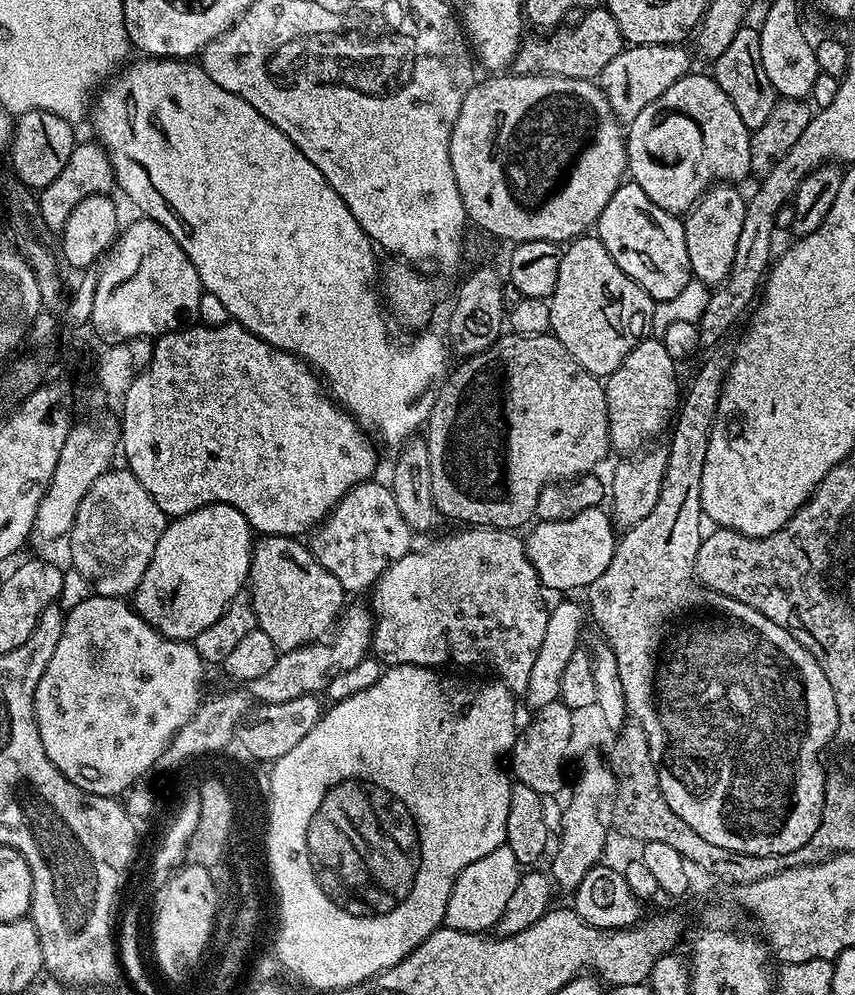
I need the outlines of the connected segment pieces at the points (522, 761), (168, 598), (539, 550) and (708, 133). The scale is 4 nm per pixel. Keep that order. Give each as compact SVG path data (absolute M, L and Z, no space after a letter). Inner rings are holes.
M560 700L538 708L534 718L517 733L510 749L515 779L545 798L561 790L564 784L564 766L567 765L566 747L572 731L572 711Z
M207 504L185 516L177 516L165 527L158 546L154 546L154 558L142 574L134 593L136 613L150 626L154 626L171 640L195 641L206 626L218 622L226 606L245 587L252 561L254 529L234 506L229 504Z
M603 507L582 510L582 514L574 514L574 518L562 522L541 520L533 523L531 528L532 533L524 540L524 549L549 593L572 594L575 588L587 590L594 578L610 566L610 558L614 558L618 534L612 530L614 521Z
M684 76L666 94L654 98L638 118L634 118L626 128L628 146L628 166L631 183L646 190L646 198L664 214L686 214L700 200L700 197L714 184L740 182L750 176L750 142L752 132L742 122L734 102L726 98L722 86L711 76Z

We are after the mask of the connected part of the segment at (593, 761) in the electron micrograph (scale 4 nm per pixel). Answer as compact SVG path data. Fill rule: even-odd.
M590 751L578 761L580 773L576 776L576 785L572 788L572 797L560 816L560 841L555 841L550 875L553 885L568 894L575 893L576 887L590 874L590 870L605 859L604 847L608 844L608 832L604 829L604 820L600 817L600 807L604 799L611 797L616 790L618 779L609 761L600 757L599 751Z

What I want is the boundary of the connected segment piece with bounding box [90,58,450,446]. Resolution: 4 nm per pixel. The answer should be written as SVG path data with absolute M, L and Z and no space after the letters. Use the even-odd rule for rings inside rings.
M133 59L127 66L121 67L99 89L90 108L90 121L92 120L92 128L97 136L95 139L108 157L115 187L121 188L132 199L134 207L141 208L144 211L141 213L147 219L161 224L174 238L174 242L182 246L186 258L190 258L190 262L194 262L194 270L198 270L201 289L207 295L209 292L232 315L229 317L235 323L250 330L250 334L262 338L270 346L283 352L291 352L293 356L304 361L313 372L318 374L323 387L333 401L349 413L365 432L374 436L376 432L375 439L381 445L384 443L400 446L405 440L415 437L419 433L416 431L419 428L421 431L427 425L428 415L434 406L434 398L442 386L444 377L450 371L450 363L448 364L450 352L441 337L439 340L434 333L428 331L413 335L416 337L413 338L412 344L395 344L392 341L392 336L388 333L389 321L386 319L377 285L376 288L372 285L378 280L378 268L376 272L378 252L372 240L362 230L362 226L358 226L354 214L350 214L346 202L338 198L330 182L322 178L318 166L314 166L314 162L310 162L310 158L306 158L306 154L302 154L302 150L298 150L298 146L294 146L294 142L290 142L290 138L286 138L286 134L282 134L278 126L266 122L266 118L262 118L262 114L258 114L258 110L254 110L250 102L238 98L238 94L230 94L222 90L222 86L218 86L218 82L214 82L214 78L210 78L210 74L206 74L206 70L201 68L199 63L191 59L136 59L140 60Z

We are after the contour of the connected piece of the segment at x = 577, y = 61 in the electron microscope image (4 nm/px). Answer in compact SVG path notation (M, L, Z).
M597 6L587 9L584 17L575 27L565 27L561 30L552 30L544 34L532 34L521 39L520 49L516 51L516 57L512 59L510 68L517 76L565 76L566 78L578 78L579 80L595 81L606 70L606 65L613 59L618 58L618 54L626 46L626 41L622 30L618 30L618 22L614 22L614 14L610 14L608 9Z

